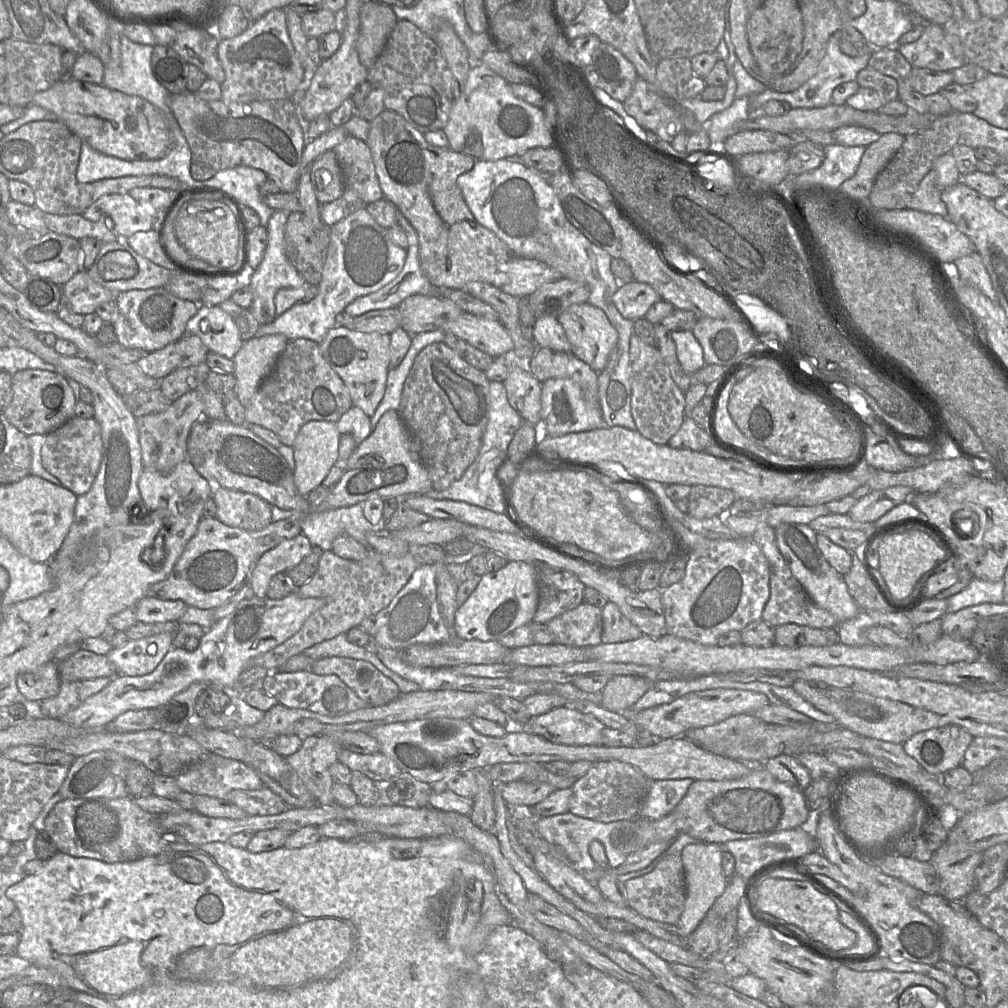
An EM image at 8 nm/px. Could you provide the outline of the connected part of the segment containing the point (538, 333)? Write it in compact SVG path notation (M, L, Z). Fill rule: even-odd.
M540 316L535 319L533 340L536 346L555 352L571 353L571 346L557 318Z

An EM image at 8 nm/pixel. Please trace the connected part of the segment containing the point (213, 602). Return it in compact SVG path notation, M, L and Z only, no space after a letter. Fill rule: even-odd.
M202 517L196 534L187 543L168 578L150 586L145 597L181 600L199 609L216 609L251 581L252 573L266 551L300 533L297 518L286 518L271 522L261 530L248 531L227 526L216 517Z

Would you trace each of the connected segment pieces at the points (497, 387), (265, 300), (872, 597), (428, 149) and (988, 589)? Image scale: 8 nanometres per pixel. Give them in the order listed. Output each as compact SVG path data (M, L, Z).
M490 381L490 410L489 418L482 438L478 456L467 468L462 477L442 491L430 490L428 497L436 500L462 501L486 510L508 515L508 506L502 495L500 481L497 476L498 469L507 460L507 449L515 432L523 424L523 419L508 402L507 393L503 382Z
M277 210L271 216L267 225L267 247L262 261L255 270L247 274L247 285L249 285L253 301L249 308L252 315L260 325L271 324L276 318L275 295L283 288L298 288L305 284L305 279L288 260L284 250L284 229L290 212Z
M851 552L851 556L851 568L843 578L849 593L854 598L860 610L891 612L891 608L884 601L868 576L862 561L860 561L854 552Z
M386 109L371 121L366 143L384 199L392 202L417 231L420 267L431 286L461 289L470 282L483 282L501 288L506 284L507 264L514 255L495 233L476 221L457 185L457 178L472 170L476 159L450 148L429 144L424 135L400 114Z
M974 578L964 590L947 599L947 613L954 613L961 609L984 603L1002 603L1003 590L1003 579L991 582Z

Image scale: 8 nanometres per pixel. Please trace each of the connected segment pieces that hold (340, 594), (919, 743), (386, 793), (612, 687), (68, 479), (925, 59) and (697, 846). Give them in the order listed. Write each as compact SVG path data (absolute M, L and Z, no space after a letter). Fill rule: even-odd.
M425 545L412 547L403 556L392 556L370 549L367 557L359 561L341 558L332 551L323 551L312 578L295 591L303 598L325 599L326 604L311 614L296 634L272 650L253 658L249 666L260 666L270 672L279 670L291 657L313 645L347 633L351 628L359 626L364 618L375 616L386 608L418 566L468 563L474 556L485 554L487 551L489 550L480 545L468 553L452 555L444 552L441 545Z
M946 725L918 732L901 745L923 769L933 775L962 764L973 737L958 725Z
M402 771L400 774L386 780L375 782L378 805L383 806L403 806L409 808L422 808L429 806L429 797L433 791L433 786L417 780L408 772Z
M612 676L601 691L602 705L616 713L626 713L649 689L651 682L641 676Z
M74 416L58 429L45 435L45 442L41 448L43 467L76 496L90 490L99 471L101 460L101 428L94 418L84 419Z
M926 22L923 34L916 42L899 45L898 49L912 67L917 68L934 71L953 71L967 62L966 59L954 55L951 46L945 39L943 27L931 22Z
M709 842L689 844L682 851L687 891L683 912L675 926L687 938L698 928L713 903L725 891L727 878L723 874L721 865L722 852L722 845Z

